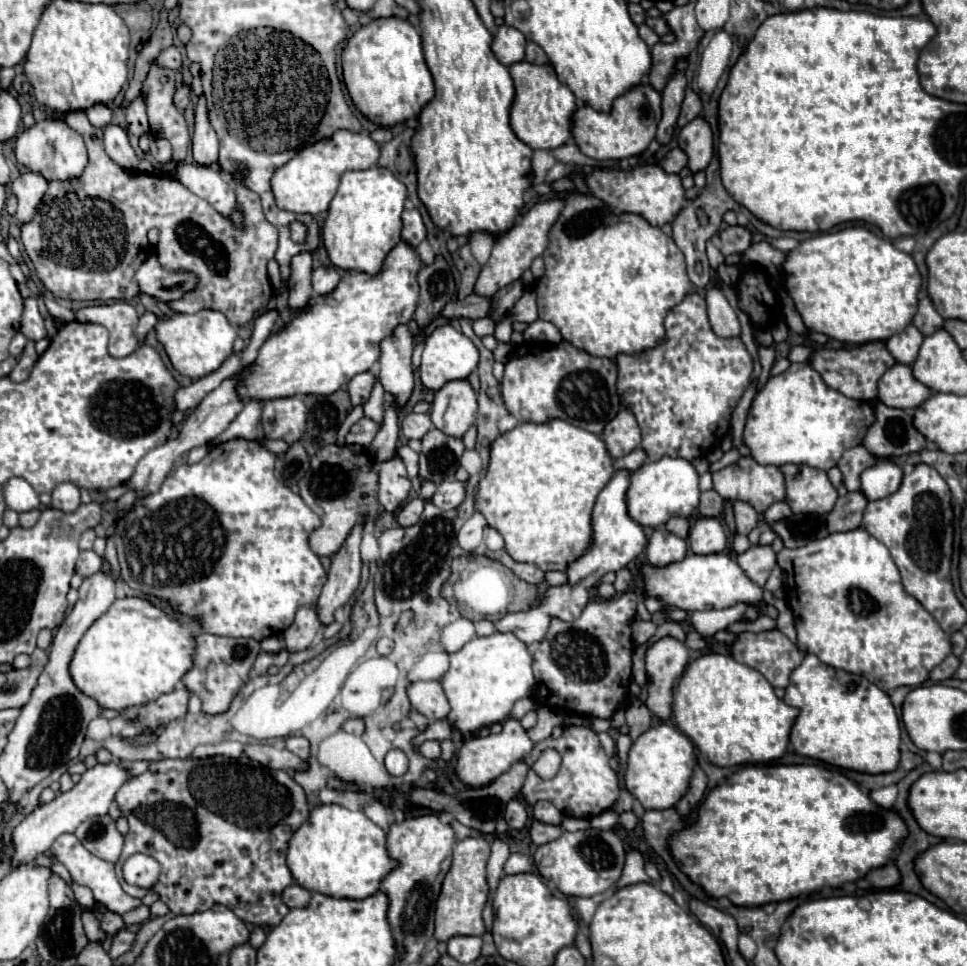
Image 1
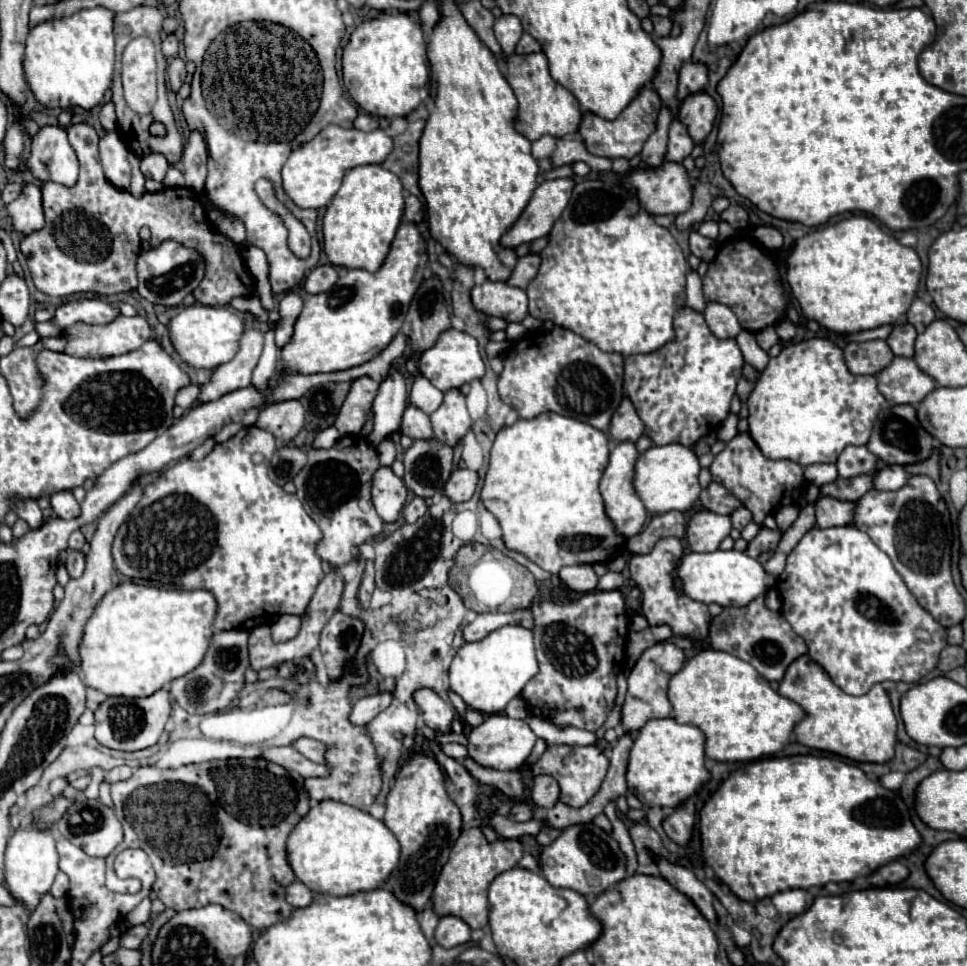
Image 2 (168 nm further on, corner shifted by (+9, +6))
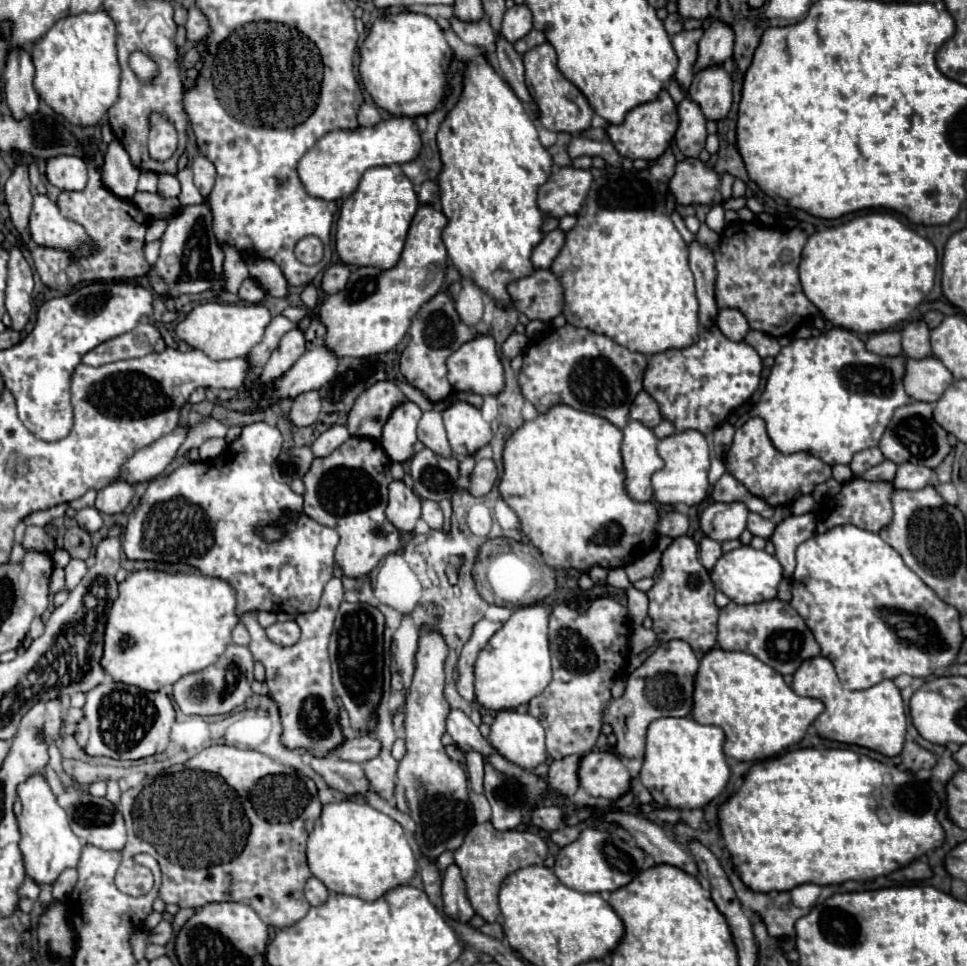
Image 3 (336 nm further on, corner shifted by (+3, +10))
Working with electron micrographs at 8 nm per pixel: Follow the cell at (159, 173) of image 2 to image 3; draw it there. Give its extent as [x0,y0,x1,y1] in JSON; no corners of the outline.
[159,173,181,197]

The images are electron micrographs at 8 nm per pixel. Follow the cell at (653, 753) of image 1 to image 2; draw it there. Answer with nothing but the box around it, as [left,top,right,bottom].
[627,719,711,807]

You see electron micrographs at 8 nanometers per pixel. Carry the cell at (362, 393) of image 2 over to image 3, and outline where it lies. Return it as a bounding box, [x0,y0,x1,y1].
[347,381,407,441]

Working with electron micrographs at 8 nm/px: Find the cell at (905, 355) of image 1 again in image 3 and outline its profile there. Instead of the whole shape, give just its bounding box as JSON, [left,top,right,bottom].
[903,321,931,359]

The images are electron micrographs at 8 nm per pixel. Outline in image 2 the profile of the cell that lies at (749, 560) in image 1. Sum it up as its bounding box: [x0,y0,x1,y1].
[747,527,781,557]

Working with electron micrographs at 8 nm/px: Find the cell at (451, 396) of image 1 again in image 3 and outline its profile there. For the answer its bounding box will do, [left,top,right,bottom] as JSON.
[443,401,491,457]

